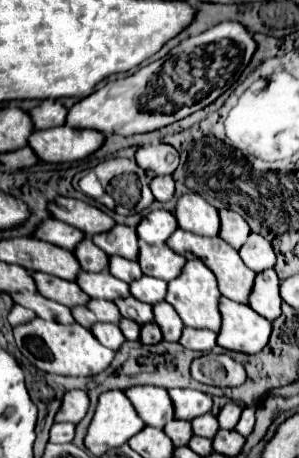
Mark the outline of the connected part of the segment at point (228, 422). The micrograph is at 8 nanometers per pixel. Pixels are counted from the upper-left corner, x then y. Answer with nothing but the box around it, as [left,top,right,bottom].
[217,402,243,430]

